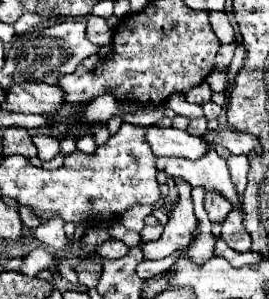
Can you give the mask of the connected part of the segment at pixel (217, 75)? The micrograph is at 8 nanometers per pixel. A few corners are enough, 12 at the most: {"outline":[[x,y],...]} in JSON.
{"outline":[[214,71],[206,77],[214,93],[230,91],[226,71]]}

